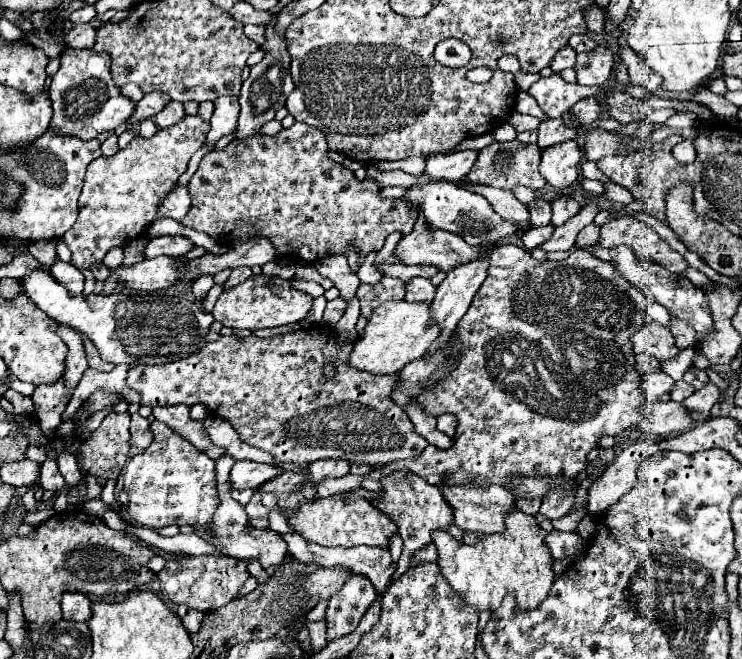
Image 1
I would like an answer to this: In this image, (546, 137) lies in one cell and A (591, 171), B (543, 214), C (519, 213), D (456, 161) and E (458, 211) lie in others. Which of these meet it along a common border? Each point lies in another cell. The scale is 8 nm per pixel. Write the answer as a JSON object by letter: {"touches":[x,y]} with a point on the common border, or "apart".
{"A":"apart","B":"apart","C":"apart","D":"apart","E":"apart"}

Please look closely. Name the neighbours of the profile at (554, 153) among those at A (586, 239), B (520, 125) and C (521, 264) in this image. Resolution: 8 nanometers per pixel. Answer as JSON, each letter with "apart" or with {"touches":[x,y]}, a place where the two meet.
{"A":"apart","B":"apart","C":"apart"}

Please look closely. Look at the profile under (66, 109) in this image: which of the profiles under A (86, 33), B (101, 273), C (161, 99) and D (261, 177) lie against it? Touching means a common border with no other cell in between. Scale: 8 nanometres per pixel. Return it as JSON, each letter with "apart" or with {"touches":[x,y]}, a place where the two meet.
{"A":{"touches":[79,47]},"B":"apart","C":{"touches":[132,112]},"D":"apart"}

